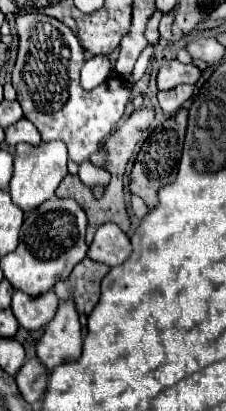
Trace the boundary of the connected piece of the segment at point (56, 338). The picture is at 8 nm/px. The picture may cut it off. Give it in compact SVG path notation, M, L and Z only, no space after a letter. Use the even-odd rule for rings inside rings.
M73 299L59 303L55 319L47 325L43 337L37 343L37 355L51 371L65 359L81 355L81 323Z

